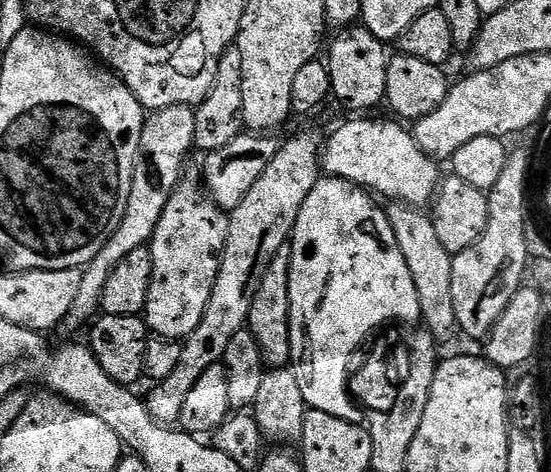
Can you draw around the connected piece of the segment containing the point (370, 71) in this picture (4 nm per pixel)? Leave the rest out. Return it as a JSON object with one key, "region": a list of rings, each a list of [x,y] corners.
{"region":[[[345,27],[338,33],[341,34],[334,39],[327,56],[332,96],[349,109],[373,109],[385,101],[390,50],[385,50],[388,49],[386,42],[364,27]]]}

